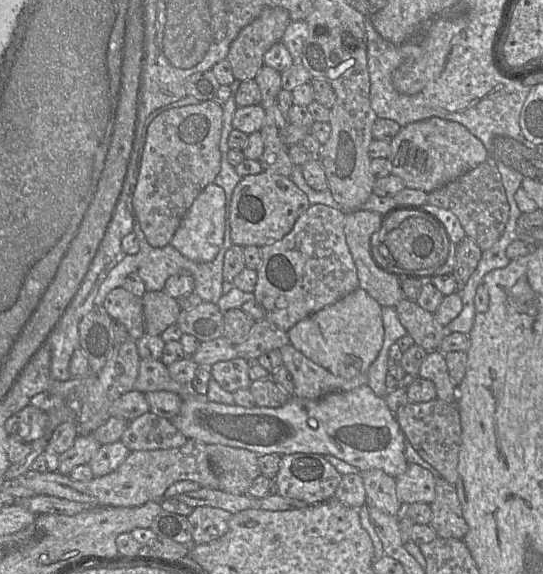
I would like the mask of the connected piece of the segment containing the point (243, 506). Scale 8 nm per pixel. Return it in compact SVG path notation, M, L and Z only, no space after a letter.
M200 487L196 491L176 495L169 499L183 502L192 508L197 506L210 506L226 510L231 514L254 508L254 499L256 500L256 498L250 496L248 493L233 495L221 490L204 487Z

